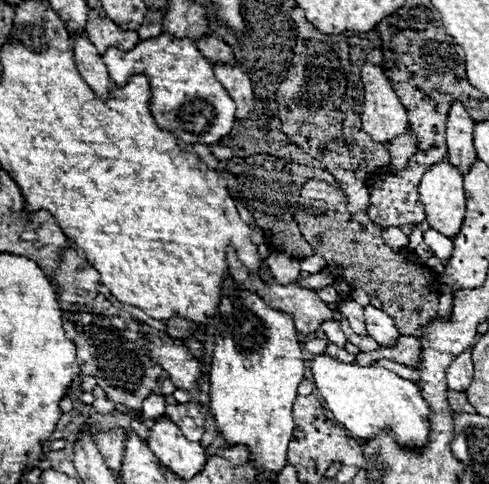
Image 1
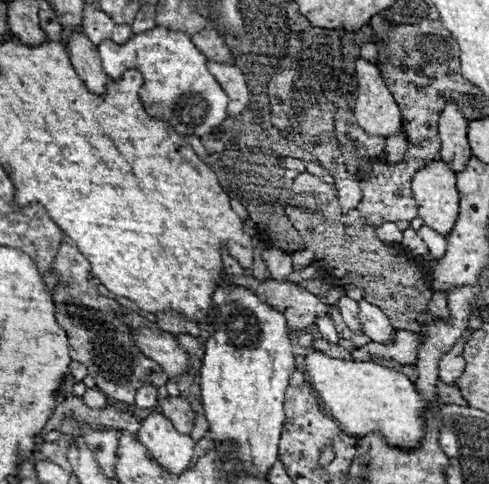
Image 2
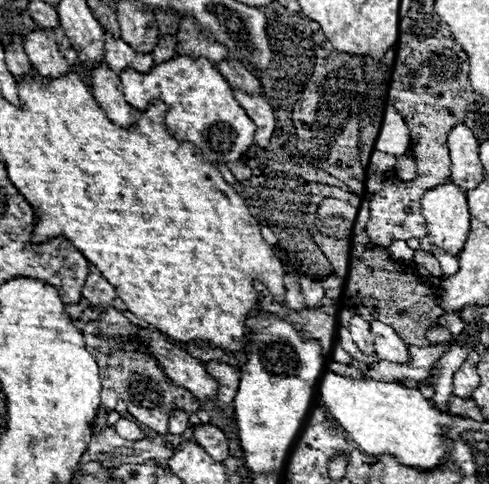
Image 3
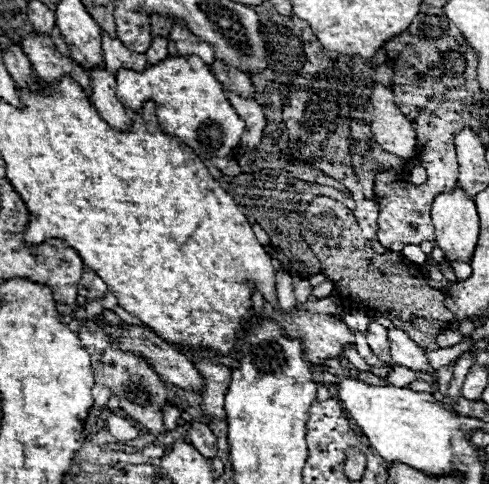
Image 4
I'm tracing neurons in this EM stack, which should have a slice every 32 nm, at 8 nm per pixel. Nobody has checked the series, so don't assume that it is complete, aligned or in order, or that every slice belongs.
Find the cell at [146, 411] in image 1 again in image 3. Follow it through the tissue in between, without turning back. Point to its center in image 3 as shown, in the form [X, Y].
[179, 422]

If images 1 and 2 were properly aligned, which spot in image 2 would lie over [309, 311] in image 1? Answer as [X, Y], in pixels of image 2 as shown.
[301, 304]

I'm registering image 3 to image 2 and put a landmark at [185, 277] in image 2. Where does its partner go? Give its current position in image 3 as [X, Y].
[215, 304]

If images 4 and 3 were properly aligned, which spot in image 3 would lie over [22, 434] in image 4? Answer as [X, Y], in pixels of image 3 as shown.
[31, 436]

